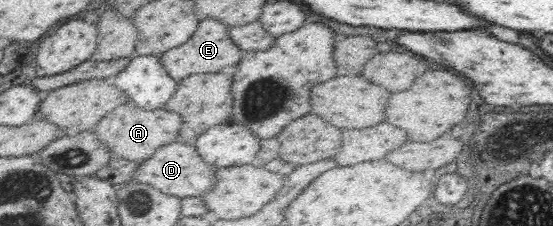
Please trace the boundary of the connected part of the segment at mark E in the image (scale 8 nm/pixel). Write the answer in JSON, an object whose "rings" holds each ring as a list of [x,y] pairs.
{"rings":[[[202,17],[200,27],[184,45],[180,45],[172,51],[166,51],[162,55],[162,63],[168,71],[168,75],[172,75],[174,79],[184,79],[194,73],[216,73],[228,65],[240,63],[242,51],[238,49],[236,42],[230,39],[231,35],[228,33],[228,29],[230,27],[226,27],[226,24],[218,19]]]}

